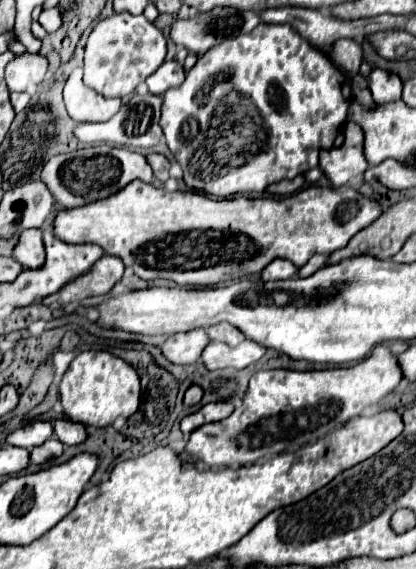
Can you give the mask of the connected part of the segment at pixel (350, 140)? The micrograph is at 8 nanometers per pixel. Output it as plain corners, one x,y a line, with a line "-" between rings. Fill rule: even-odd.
346,124
344,144
330,150
320,150
320,170
330,180
332,188
342,188
352,176
364,174
368,162
362,154
362,132
358,124

